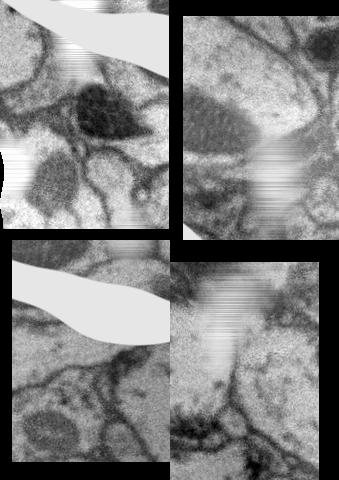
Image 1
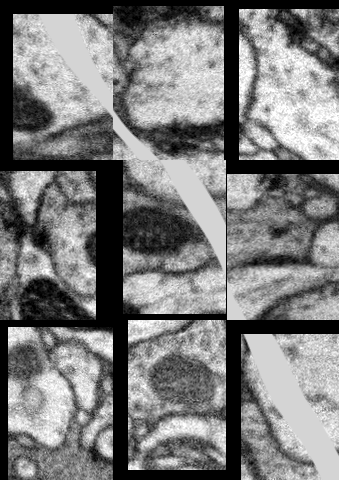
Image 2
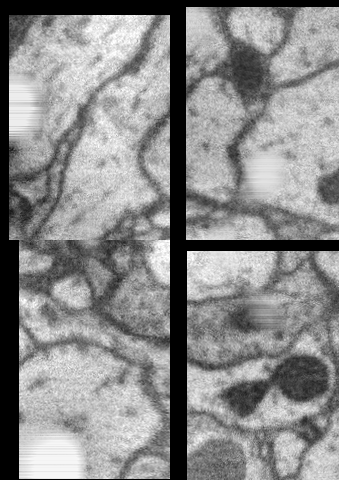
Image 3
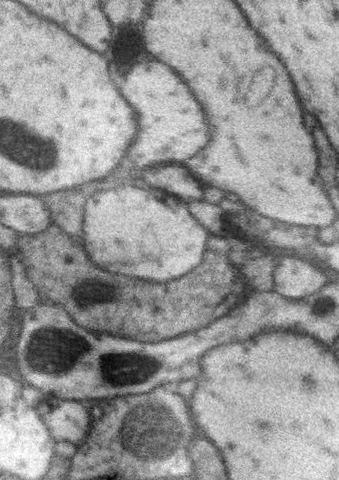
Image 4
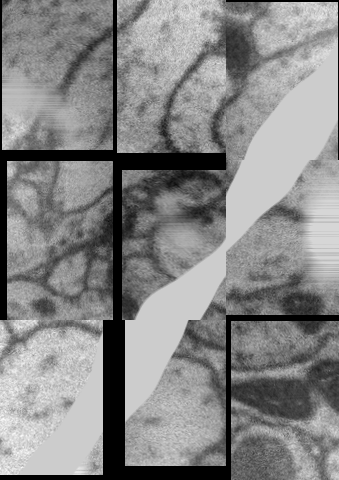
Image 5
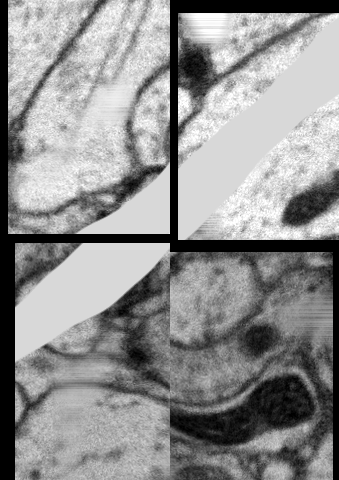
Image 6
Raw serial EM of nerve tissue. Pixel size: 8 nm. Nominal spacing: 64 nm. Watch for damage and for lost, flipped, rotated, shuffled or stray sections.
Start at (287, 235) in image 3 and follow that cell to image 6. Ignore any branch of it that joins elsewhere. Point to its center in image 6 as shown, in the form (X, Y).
(273, 264)

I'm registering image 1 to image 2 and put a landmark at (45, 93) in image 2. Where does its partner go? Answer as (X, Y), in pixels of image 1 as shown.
(256, 118)

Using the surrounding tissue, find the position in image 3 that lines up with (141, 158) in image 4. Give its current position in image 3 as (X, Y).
(219, 190)

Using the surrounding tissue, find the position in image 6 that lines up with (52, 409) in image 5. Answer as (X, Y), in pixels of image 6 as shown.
(71, 466)

